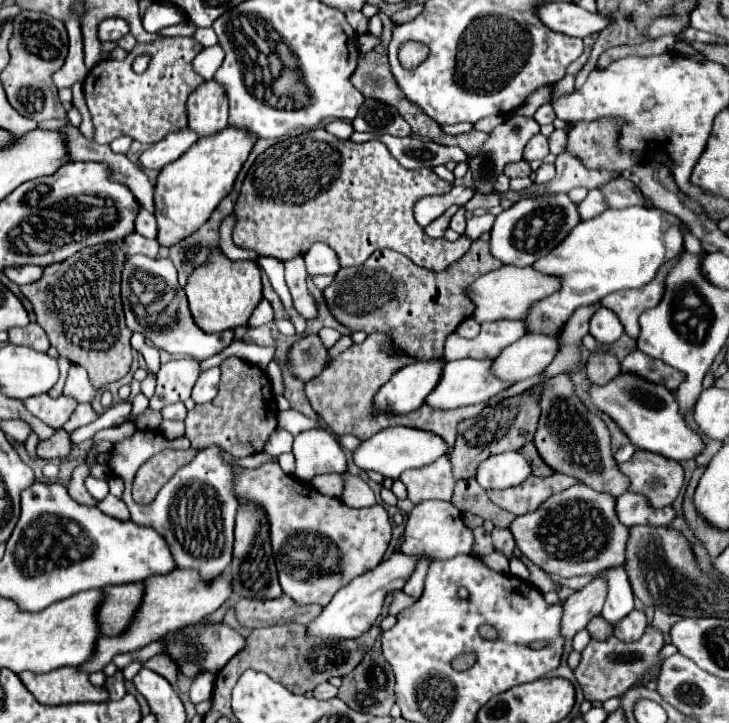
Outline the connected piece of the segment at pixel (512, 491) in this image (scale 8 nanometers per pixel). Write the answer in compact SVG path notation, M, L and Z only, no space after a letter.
M554 474L548 478L530 476L524 484L518 484L512 488L488 490L488 498L496 506L520 516L520 514L538 510L538 506L542 502L546 502L546 498L550 498L550 496L554 496L574 484L578 484L578 480L574 480L570 476L562 476L562 474Z

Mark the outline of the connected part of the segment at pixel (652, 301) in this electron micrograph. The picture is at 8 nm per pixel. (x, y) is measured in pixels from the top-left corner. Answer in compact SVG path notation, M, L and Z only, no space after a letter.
M674 258L674 262L666 262L666 266L662 266L662 270L658 270L658 278L654 278L654 282L650 282L650 286L642 286L642 290L622 290L618 294L608 294L606 298L602 298L600 304L618 316L618 320L624 326L624 332L630 338L636 340L640 334L640 324L638 324L640 314L644 310L658 306L658 302L662 300L664 278L676 262L678 262L678 258Z

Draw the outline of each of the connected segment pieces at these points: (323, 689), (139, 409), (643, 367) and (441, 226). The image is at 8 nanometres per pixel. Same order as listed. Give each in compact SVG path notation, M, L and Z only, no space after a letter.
M324 682L324 684L316 686L312 694L314 694L314 698L318 698L318 700L330 700L330 698L334 698L334 696L338 694L338 690L336 690L330 682Z
M139 393L135 398L133 398L132 404L133 408L127 418L128 421L132 421L136 416L138 416L138 414L144 412L144 410L149 405L149 399L145 397L142 393Z
M638 350L630 352L622 362L620 362L620 372L630 372L630 374L638 374L640 378L646 378L648 382L654 384L662 384L666 386L670 392L676 392L676 388L680 386L680 372L674 370L672 366L664 364L662 360L650 358Z
M454 206L454 208L450 208L446 214L442 214L440 218L436 218L436 220L430 224L430 228L424 228L424 234L426 234L426 236L432 236L432 238L444 236L444 232L446 232L446 228L448 228L450 218L452 218L452 214L454 214L454 212L456 212L456 206Z

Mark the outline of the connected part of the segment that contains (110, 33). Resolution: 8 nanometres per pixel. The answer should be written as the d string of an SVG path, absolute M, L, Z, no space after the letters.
M106 18L98 28L98 36L100 36L102 42L118 40L118 38L126 36L128 32L130 32L130 28L122 18Z

